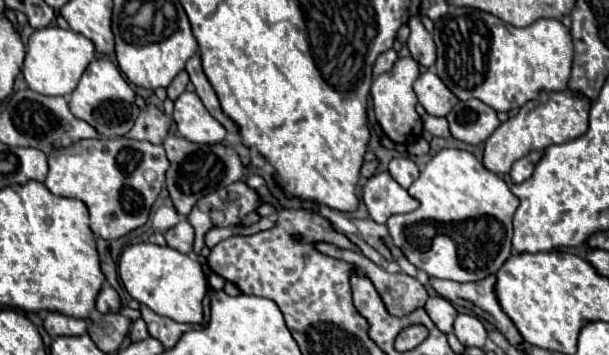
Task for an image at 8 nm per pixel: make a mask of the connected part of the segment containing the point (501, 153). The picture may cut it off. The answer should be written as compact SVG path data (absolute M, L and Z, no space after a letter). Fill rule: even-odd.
M573 90L563 92L543 92L537 100L527 102L517 116L503 122L485 144L483 166L493 174L509 174L511 166L527 156L533 150L545 150L553 144L563 144L567 140L575 140L583 136L589 128L589 110L591 100L583 98L583 94L575 94Z

